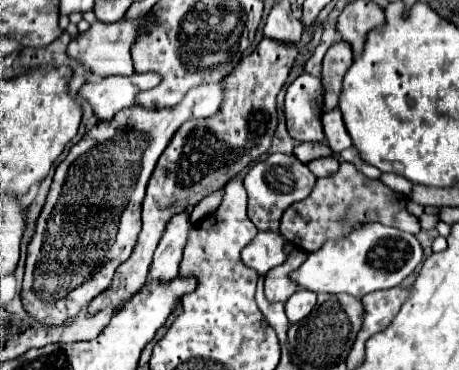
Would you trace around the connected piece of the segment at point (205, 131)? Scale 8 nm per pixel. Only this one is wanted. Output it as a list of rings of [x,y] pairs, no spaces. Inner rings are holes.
[[[263,39],[257,49],[251,55],[243,57],[241,63],[231,71],[231,75],[223,79],[225,97],[221,109],[213,117],[193,119],[179,127],[177,135],[159,157],[155,171],[147,183],[147,195],[143,201],[143,229],[139,233],[135,251],[117,269],[117,279],[113,281],[111,289],[93,299],[87,313],[93,315],[109,307],[119,309],[119,305],[127,303],[135,293],[139,293],[147,281],[149,265],[167,221],[181,211],[193,209],[203,197],[211,195],[213,191],[223,189],[227,181],[233,179],[233,175],[239,175],[269,151],[277,127],[275,97],[285,85],[297,53],[297,43]]]

